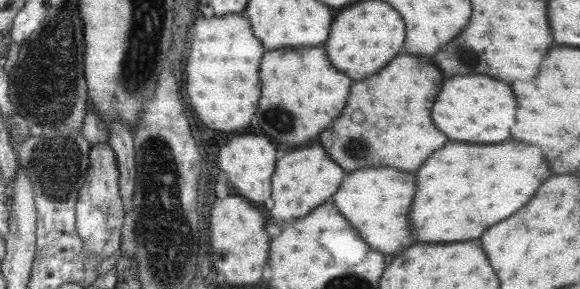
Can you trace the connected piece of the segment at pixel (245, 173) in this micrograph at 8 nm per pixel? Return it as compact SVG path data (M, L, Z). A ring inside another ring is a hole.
M242 135L232 137L226 147L218 153L218 165L222 171L226 171L228 181L236 189L238 195L252 199L256 203L264 203L270 197L270 177L276 167L276 149L266 137L258 135Z

